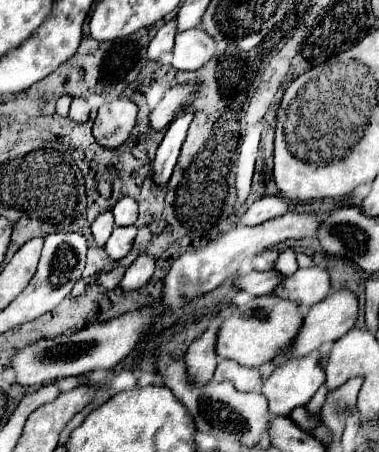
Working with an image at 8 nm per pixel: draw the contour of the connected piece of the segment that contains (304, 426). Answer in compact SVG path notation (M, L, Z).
M301 406L301 408L297 408L297 410L291 410L289 418L291 418L291 420L293 420L301 430L305 430L305 432L311 432L315 426L319 426L319 424L321 424L319 414L317 414L317 416L311 416L303 406Z

